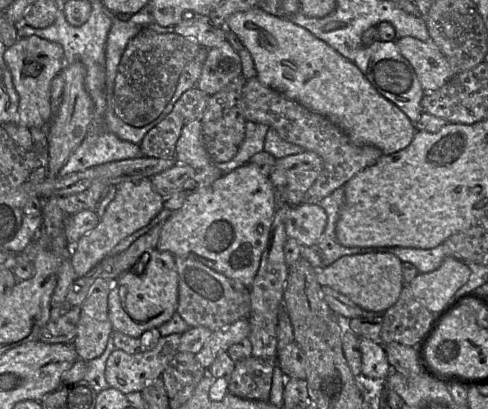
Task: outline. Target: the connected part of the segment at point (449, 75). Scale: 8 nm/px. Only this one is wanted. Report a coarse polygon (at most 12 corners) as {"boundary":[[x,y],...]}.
{"boundary":[[431,40],[395,41],[426,93],[456,75]]}

